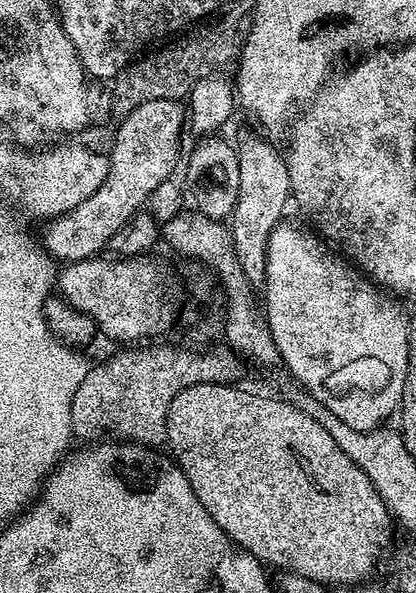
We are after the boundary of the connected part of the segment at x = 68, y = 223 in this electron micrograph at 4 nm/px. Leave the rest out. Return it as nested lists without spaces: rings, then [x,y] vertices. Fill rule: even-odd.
[[[180,99],[143,102],[139,106],[135,106],[135,110],[131,110],[131,114],[120,117],[118,124],[121,125],[118,126],[117,132],[112,133],[113,148],[107,153],[109,162],[107,178],[99,186],[99,190],[95,190],[95,194],[91,194],[83,202],[79,202],[79,206],[75,206],[70,212],[52,217],[44,225],[46,228],[42,230],[41,236],[39,235],[41,247],[53,257],[54,261],[90,260],[98,254],[104,253],[101,251],[106,251],[109,239],[116,232],[121,231],[134,216],[146,207],[152,192],[161,183],[168,181],[173,176],[171,174],[173,167],[177,164],[177,151],[181,148],[181,131],[185,132],[187,128],[187,108]]]

